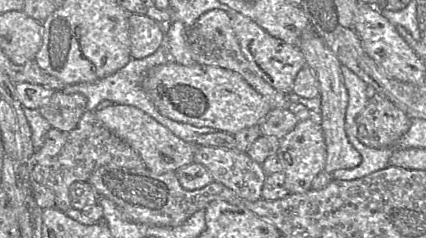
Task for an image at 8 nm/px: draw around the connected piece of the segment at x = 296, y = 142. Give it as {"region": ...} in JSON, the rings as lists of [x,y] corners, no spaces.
{"region":[[[300,120],[296,126],[280,139],[276,153],[286,178],[286,186],[291,194],[306,193],[311,190],[315,177],[324,170],[326,144],[320,123],[314,120]]]}

